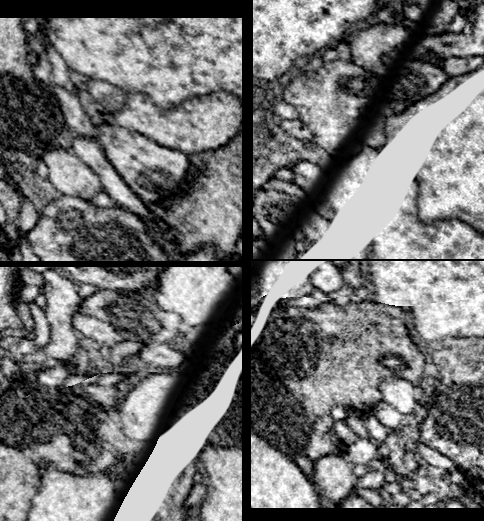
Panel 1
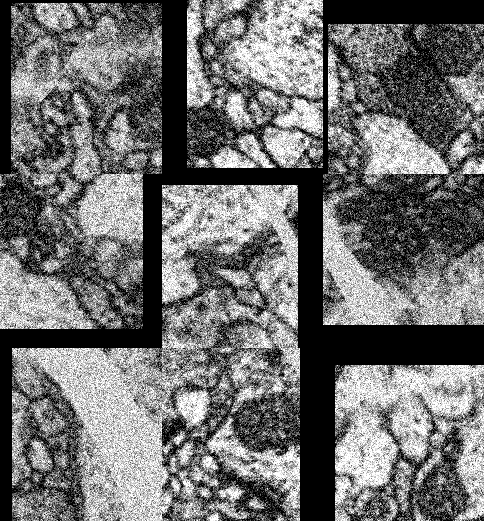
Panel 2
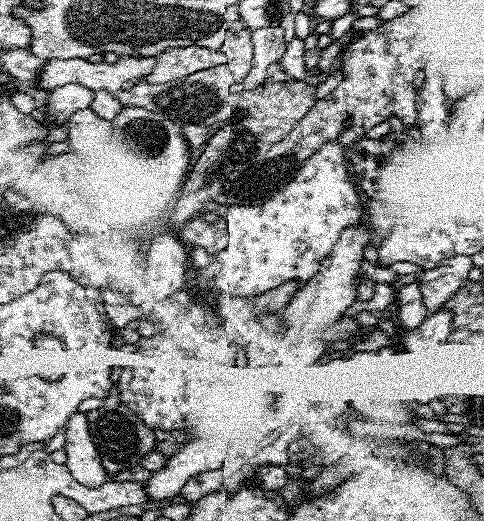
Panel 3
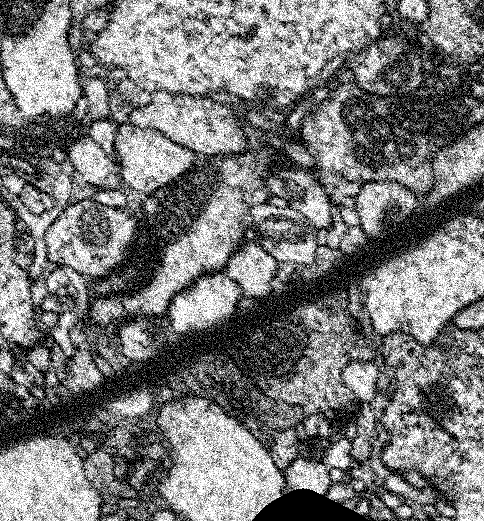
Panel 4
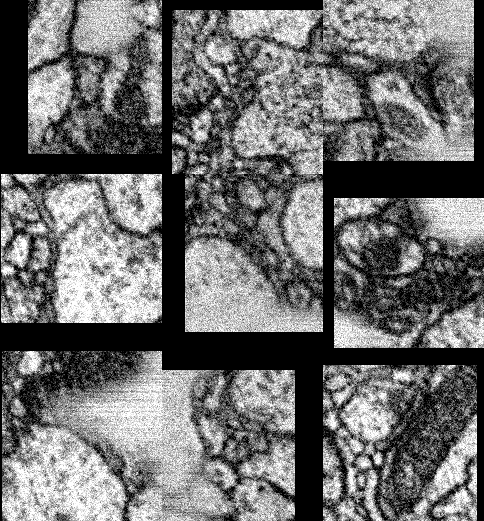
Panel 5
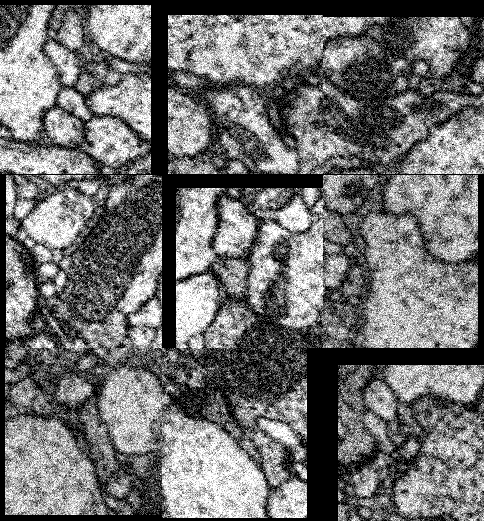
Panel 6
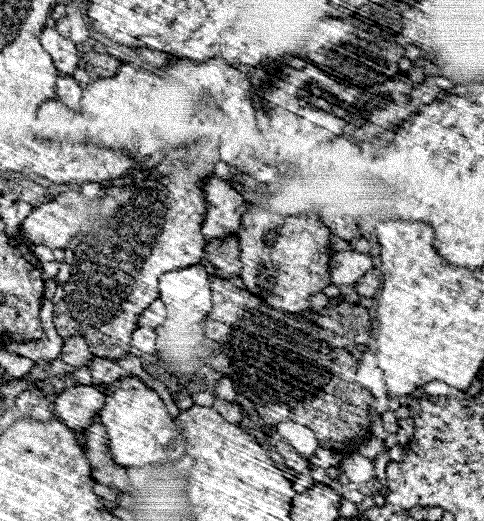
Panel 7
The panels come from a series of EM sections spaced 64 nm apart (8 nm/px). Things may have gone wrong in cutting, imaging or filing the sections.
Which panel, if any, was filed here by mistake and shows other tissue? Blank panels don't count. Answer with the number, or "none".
3

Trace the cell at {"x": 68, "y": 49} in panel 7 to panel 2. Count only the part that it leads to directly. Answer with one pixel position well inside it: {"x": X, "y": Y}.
{"x": 237, "y": 111}

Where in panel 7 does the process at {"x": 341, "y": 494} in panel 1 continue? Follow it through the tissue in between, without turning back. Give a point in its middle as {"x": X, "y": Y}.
{"x": 318, "y": 509}

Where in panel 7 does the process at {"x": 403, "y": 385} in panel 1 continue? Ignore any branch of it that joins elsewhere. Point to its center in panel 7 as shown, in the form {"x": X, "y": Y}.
{"x": 369, "y": 373}

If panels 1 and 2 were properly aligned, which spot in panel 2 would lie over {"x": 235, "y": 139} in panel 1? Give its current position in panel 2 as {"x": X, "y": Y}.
{"x": 200, "y": 293}

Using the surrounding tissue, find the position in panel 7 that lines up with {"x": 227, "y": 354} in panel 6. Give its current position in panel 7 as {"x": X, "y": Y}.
{"x": 253, "y": 359}

